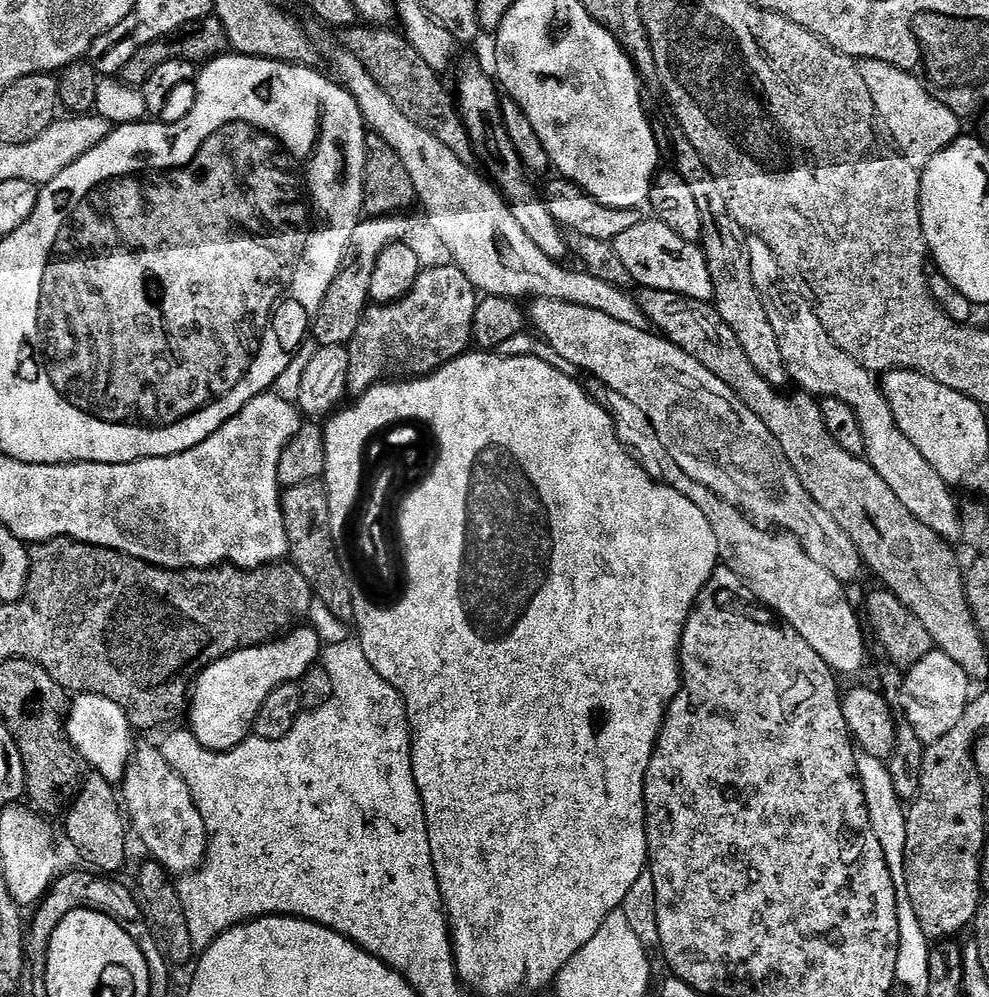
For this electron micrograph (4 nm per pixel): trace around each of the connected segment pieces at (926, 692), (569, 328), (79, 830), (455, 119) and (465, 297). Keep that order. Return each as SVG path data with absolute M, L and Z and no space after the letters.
M939 650L929 651L927 656L923 656L911 666L913 668L907 669L904 676L903 695L906 701L908 700L906 718L917 732L918 738L923 740L925 745L929 745L942 738L942 734L953 730L958 718L962 718L970 699L970 677L965 674L958 662L954 662L954 658Z
M544 296L534 300L532 312L530 308L531 327L533 324L548 339L549 346L566 363L573 364L584 372L593 372L593 377L634 402L649 418L660 440L667 445L668 451L677 456L677 464L689 478L709 488L725 503L731 504L733 509L749 517L757 516L758 519L765 520L760 521L765 525L775 526L795 536L812 554L820 554L827 546L828 540L824 536L841 535L838 522L827 516L818 506L816 499L806 490L806 486L802 486L796 476L795 467L777 442L776 435L758 419L755 412L750 416L740 416L741 412L736 412L736 408L728 408L728 400L720 400L720 396L716 396L716 388L712 388L712 373L677 348L670 339L660 334L651 336L651 331L624 325L586 306Z
M87 777L81 793L73 800L67 816L66 832L73 846L88 863L93 865L90 865L93 869L104 874L116 874L112 872L118 871L126 860L128 824L115 787L104 777Z
M361 26L345 27L343 47L360 59L362 64L378 84L390 94L394 106L406 114L406 118L422 126L434 138L438 138L447 148L454 150L454 154L463 164L471 165L474 145L472 135L468 132L464 118L460 114L457 101L448 93L443 84L441 73L436 72L426 64L422 54L414 50L408 37L399 31L391 32L388 26Z
M447 263L441 268L425 267L414 284L414 290L406 298L388 304L390 318L394 318L394 322L386 322L390 318L382 318L384 322L378 322L380 326L376 326L378 330L374 340L392 346L396 336L402 336L402 362L390 370L382 370L380 374L400 378L400 370L422 370L422 376L430 376L469 351L476 327L478 289L461 268L457 268L455 263Z

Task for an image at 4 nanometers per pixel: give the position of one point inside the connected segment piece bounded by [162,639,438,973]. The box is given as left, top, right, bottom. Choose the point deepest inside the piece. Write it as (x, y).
(327, 824)

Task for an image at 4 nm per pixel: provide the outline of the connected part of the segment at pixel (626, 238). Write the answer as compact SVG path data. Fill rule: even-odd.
M644 218L640 225L633 226L626 234L618 234L614 241L618 257L644 288L654 288L658 292L677 292L695 300L711 301L716 294L716 283L703 247L681 236L664 220Z

